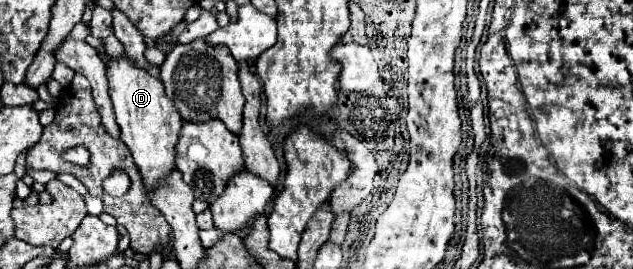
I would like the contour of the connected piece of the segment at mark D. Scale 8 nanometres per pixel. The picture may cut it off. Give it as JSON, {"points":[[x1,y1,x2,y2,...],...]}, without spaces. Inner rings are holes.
{"points":[[126,55,106,61,106,77,108,77,108,95,114,103,116,121,122,129,122,141,132,151,132,157,140,169,146,193,150,193,162,177,166,177,174,169,176,159,176,141,182,129,182,117,170,97,164,93,164,83,160,77,150,75,146,69,136,67,132,59]]}

